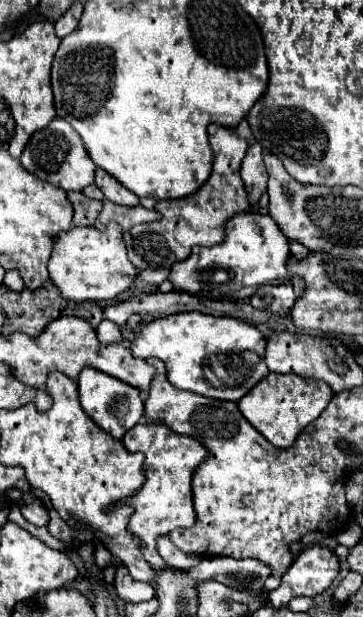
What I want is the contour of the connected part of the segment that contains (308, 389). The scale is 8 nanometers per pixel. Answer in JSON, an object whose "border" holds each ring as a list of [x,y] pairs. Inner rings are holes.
{"border":[[[268,373],[268,377],[264,377],[256,389],[250,389],[238,401],[238,407],[254,429],[260,431],[274,447],[286,449],[296,441],[298,433],[326,409],[330,399],[332,389],[328,389],[324,381],[304,379],[296,373]]]}

